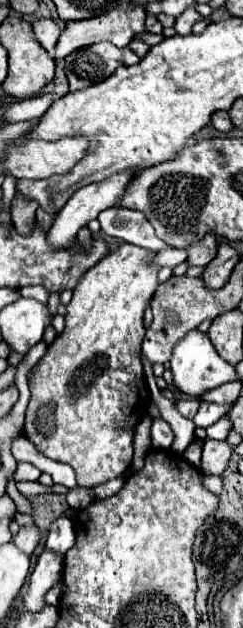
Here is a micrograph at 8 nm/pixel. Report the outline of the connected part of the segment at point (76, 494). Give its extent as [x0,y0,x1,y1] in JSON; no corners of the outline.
[66,487,94,509]

